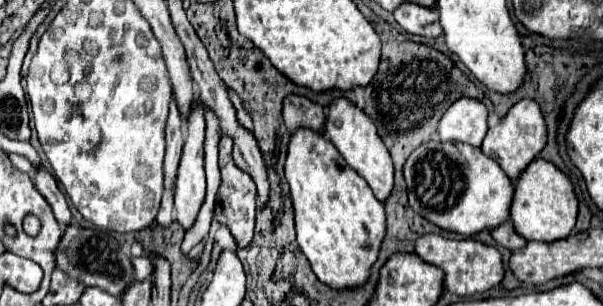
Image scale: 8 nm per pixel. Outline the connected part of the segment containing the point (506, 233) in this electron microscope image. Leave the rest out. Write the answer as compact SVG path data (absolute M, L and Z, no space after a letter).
M504 222L502 226L498 226L498 228L494 228L492 232L492 238L500 244L500 246L504 246L504 248L508 248L508 250L522 250L528 242L522 238L522 236L518 236L516 232L514 232L514 228L512 228L512 224L510 222Z

